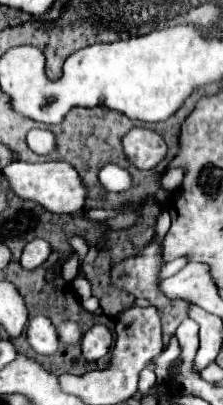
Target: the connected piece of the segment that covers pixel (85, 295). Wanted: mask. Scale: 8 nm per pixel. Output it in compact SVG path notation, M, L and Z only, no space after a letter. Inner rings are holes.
M81 268L78 269L78 276L72 281L72 287L79 299L88 299L92 296L92 286L88 280L80 276Z

